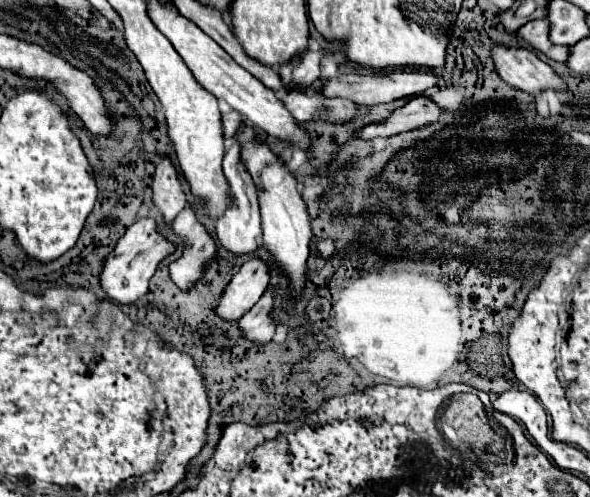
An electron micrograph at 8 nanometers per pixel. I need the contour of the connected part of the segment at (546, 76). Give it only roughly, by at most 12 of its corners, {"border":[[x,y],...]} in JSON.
{"border":[[495,44],[497,74],[537,96],[565,82],[529,48]]}

